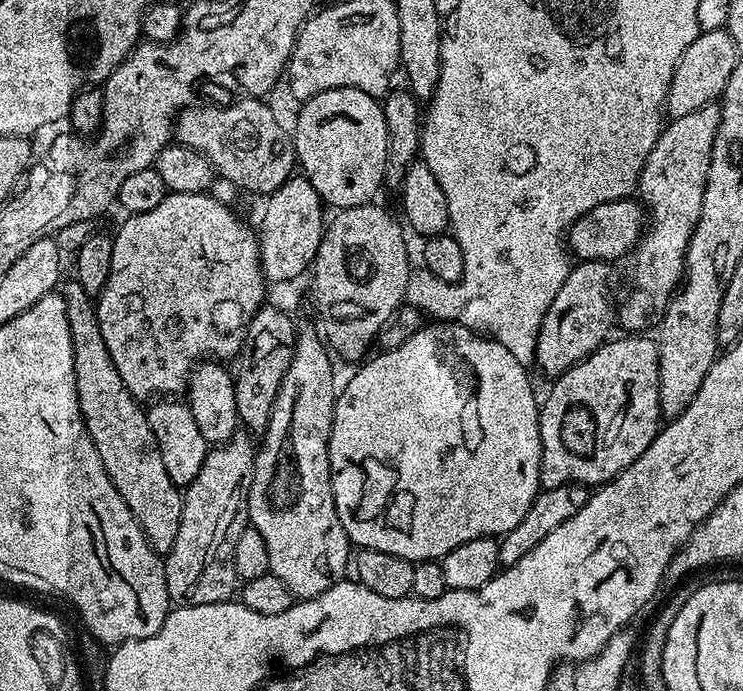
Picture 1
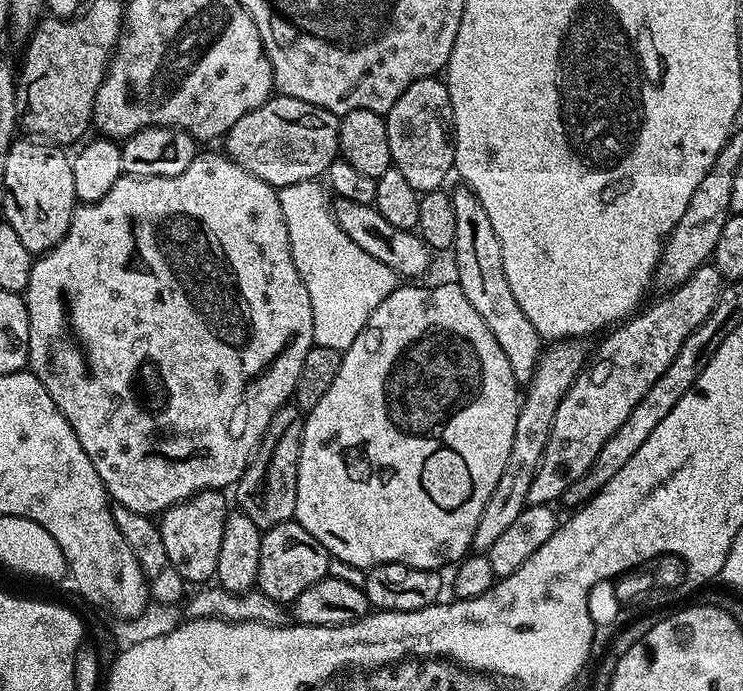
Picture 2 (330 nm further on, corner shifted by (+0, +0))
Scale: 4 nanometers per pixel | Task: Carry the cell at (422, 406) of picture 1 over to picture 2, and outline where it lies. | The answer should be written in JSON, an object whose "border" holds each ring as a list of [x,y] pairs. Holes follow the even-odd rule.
{"border":[[[449,282],[437,288],[396,287],[386,302],[382,302],[378,310],[370,314],[358,338],[354,338],[352,345],[344,349],[341,368],[334,382],[318,404],[303,417],[304,437],[298,462],[294,517],[296,523],[322,542],[329,557],[336,559],[337,556],[342,563],[359,570],[386,562],[433,570],[443,569],[443,564],[455,565],[469,555],[474,526],[478,526],[478,518],[482,518],[482,510],[486,502],[490,502],[490,494],[494,494],[494,486],[498,486],[498,478],[506,466],[506,457],[510,455],[510,446],[514,442],[514,426],[518,426],[521,399],[521,389],[514,378],[514,370],[510,370],[510,361],[506,359],[506,354],[502,354],[502,346],[498,346],[494,334],[490,334],[490,326],[482,322],[478,310],[466,302],[466,294],[462,294],[459,284]]]}

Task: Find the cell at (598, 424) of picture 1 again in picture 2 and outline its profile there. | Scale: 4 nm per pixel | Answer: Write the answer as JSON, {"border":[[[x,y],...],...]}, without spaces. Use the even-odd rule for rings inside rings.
{"border":[[[706,263],[694,270],[686,282],[661,295],[664,297],[657,304],[637,311],[607,333],[604,345],[594,352],[590,363],[578,374],[570,390],[566,390],[566,398],[558,402],[538,474],[534,474],[534,483],[530,485],[529,504],[551,505],[559,501],[564,491],[590,470],[590,462],[598,458],[598,450],[606,446],[606,438],[630,418],[630,410],[642,402],[646,390],[666,374],[666,366],[674,362],[678,350],[682,350],[682,342],[706,322],[725,283],[715,263]]]}

